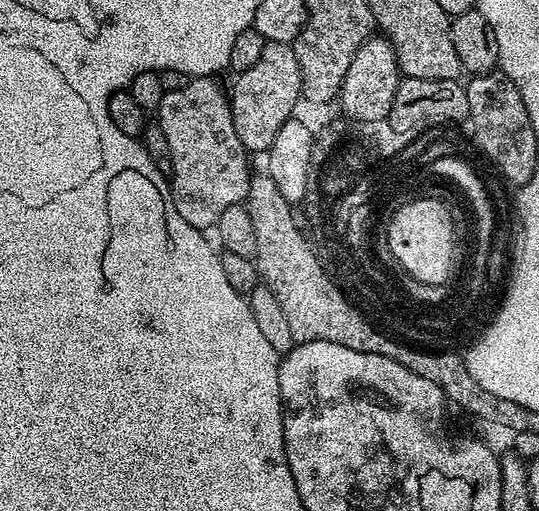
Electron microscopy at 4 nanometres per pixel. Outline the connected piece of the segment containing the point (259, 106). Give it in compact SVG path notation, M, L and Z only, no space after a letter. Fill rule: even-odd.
M265 41L262 56L246 72L236 74L234 80L232 90L230 86L234 132L238 132L238 140L242 140L245 150L263 155L274 144L274 136L278 136L282 124L297 113L296 105L301 105L298 56L294 56L294 48L289 43Z

